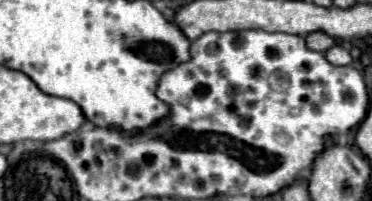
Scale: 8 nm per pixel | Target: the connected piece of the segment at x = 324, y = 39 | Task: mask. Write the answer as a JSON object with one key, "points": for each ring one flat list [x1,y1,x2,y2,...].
{"points":[[312,32,306,36,306,44,308,44,308,48,312,48,316,52,326,52,336,44,336,40,324,32]]}

